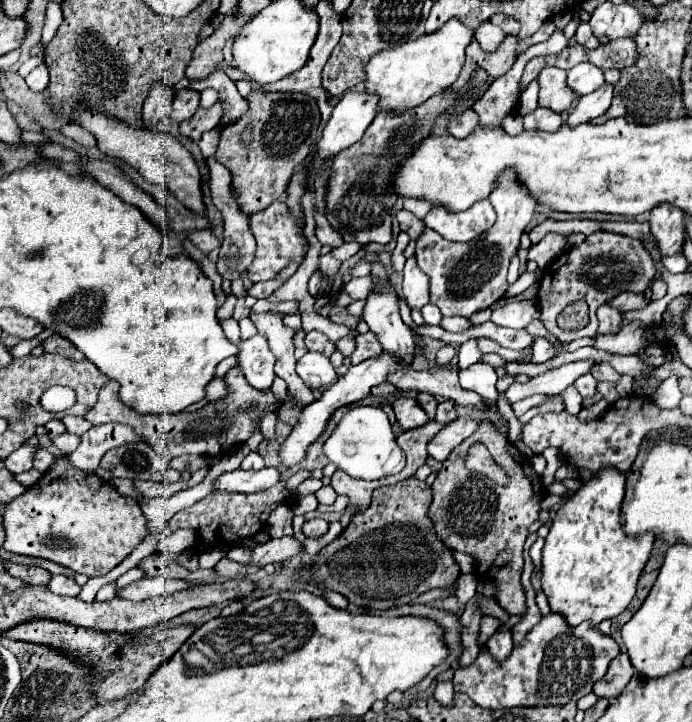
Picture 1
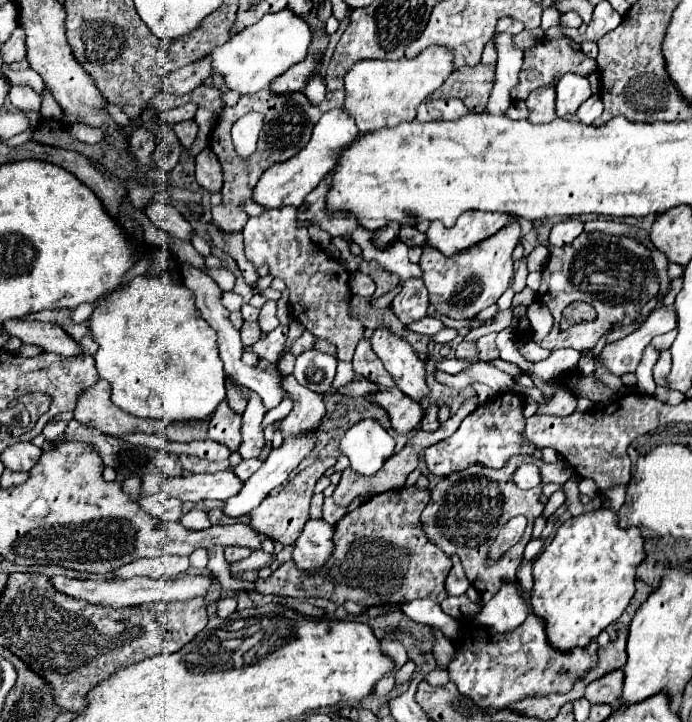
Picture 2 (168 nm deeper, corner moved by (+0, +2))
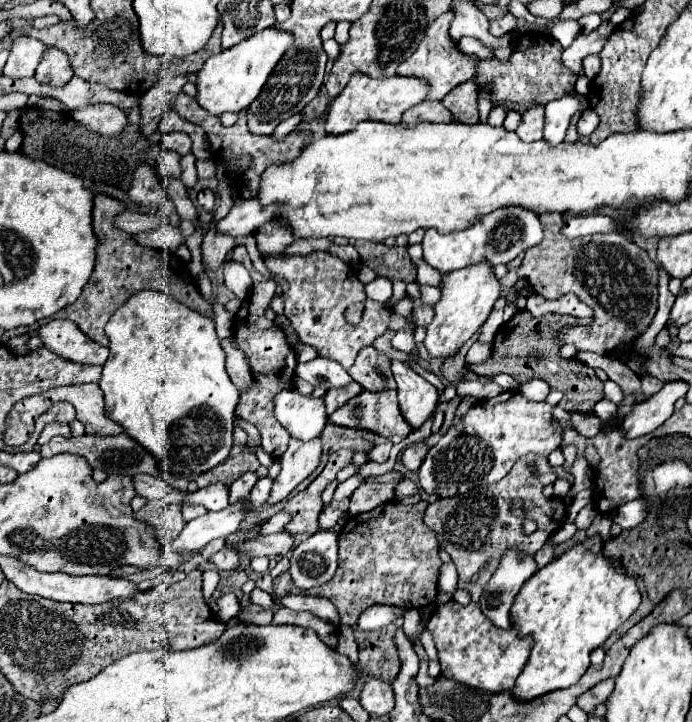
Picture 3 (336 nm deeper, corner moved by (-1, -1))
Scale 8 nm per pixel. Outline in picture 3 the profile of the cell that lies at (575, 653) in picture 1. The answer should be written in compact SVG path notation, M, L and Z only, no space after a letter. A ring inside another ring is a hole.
M451 600L443 606L437 606L429 616L427 628L431 630L437 644L441 674L487 692L509 692L515 686L515 680L529 658L533 642L531 638L521 640L513 628L501 630L493 626L477 602L461 606L459 602Z

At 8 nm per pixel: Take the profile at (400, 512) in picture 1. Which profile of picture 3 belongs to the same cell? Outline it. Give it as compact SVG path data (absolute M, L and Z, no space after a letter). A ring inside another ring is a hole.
M389 502L371 512L351 516L339 534L339 566L331 582L303 592L295 588L291 574L285 572L275 578L275 594L285 596L287 592L293 592L327 598L335 604L341 626L355 626L361 612L371 604L389 604L403 610L419 610L433 604L437 596L437 572L441 568L441 558L437 536L423 522L425 508L427 502L419 502L415 506Z

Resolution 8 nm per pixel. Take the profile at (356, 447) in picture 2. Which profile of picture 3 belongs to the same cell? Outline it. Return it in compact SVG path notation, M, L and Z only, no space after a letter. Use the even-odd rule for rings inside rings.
M391 442L375 446L375 448L369 452L369 458L371 458L373 462L387 462L387 460L389 460L389 452L391 452L391 446L393 446Z

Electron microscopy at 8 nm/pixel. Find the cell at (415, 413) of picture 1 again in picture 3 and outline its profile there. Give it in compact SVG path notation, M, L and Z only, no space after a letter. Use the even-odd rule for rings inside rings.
M363 390L355 398L347 400L347 404L337 408L329 416L329 422L335 424L335 426L343 426L343 428L359 428L359 430L375 432L379 436L389 438L393 444L399 444L411 432L409 424L399 414L399 404L397 404L397 392L395 390L381 390L381 392L367 392L367 390Z

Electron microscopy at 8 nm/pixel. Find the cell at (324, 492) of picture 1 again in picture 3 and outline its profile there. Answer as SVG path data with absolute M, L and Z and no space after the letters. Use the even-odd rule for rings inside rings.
M354 475L348 478L346 481L340 483L333 495L333 499L336 501L341 501L345 498L349 498L352 493L359 487L359 485L364 482L365 476Z

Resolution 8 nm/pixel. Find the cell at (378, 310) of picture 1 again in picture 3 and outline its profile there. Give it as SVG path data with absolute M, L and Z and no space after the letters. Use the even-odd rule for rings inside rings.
M393 362L393 374L397 380L399 410L407 424L417 430L433 416L433 410L439 400L437 390L403 362Z

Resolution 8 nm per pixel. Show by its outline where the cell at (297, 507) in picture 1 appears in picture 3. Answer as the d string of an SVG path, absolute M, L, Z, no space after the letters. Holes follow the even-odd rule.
M325 506L325 508L321 510L321 516L319 516L319 528L329 530L329 528L333 528L333 526L339 522L339 518L343 518L343 516L345 516L343 510L333 508L333 506Z

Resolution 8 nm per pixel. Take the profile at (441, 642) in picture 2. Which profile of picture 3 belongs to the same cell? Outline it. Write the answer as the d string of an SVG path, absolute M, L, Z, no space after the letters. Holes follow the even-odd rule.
M407 610L403 614L403 630L409 636L409 640L413 640L413 642L417 642L419 634L421 634L421 632L417 632L417 624L419 624L419 612L417 610Z

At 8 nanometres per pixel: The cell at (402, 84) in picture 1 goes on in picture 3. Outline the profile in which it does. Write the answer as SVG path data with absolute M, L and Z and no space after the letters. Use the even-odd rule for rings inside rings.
M365 74L351 76L351 82L331 102L327 110L325 130L327 134L345 134L345 132L351 132L363 120L379 120L379 122L397 124L407 108L425 100L427 88L429 88L427 82L417 78L407 78L407 76L391 76L385 80L371 80Z

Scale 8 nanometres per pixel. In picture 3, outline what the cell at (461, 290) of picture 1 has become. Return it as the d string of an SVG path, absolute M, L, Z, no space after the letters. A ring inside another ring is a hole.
M489 264L467 266L463 270L455 270L443 276L441 300L435 304L435 318L427 326L425 348L431 358L449 358L461 350L461 346L479 332L481 324L487 320L493 310L495 300L499 298L499 280L493 276L493 268Z

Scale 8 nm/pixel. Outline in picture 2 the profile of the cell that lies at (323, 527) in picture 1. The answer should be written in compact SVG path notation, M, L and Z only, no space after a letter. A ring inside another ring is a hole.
M308 519L294 543L294 563L306 573L318 571L332 553L334 527L324 519Z

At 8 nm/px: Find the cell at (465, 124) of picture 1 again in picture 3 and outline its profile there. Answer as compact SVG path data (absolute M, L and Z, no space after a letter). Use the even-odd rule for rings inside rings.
M423 100L421 104L409 108L401 118L403 126L415 126L421 122L451 122L451 112L447 112L441 102Z

